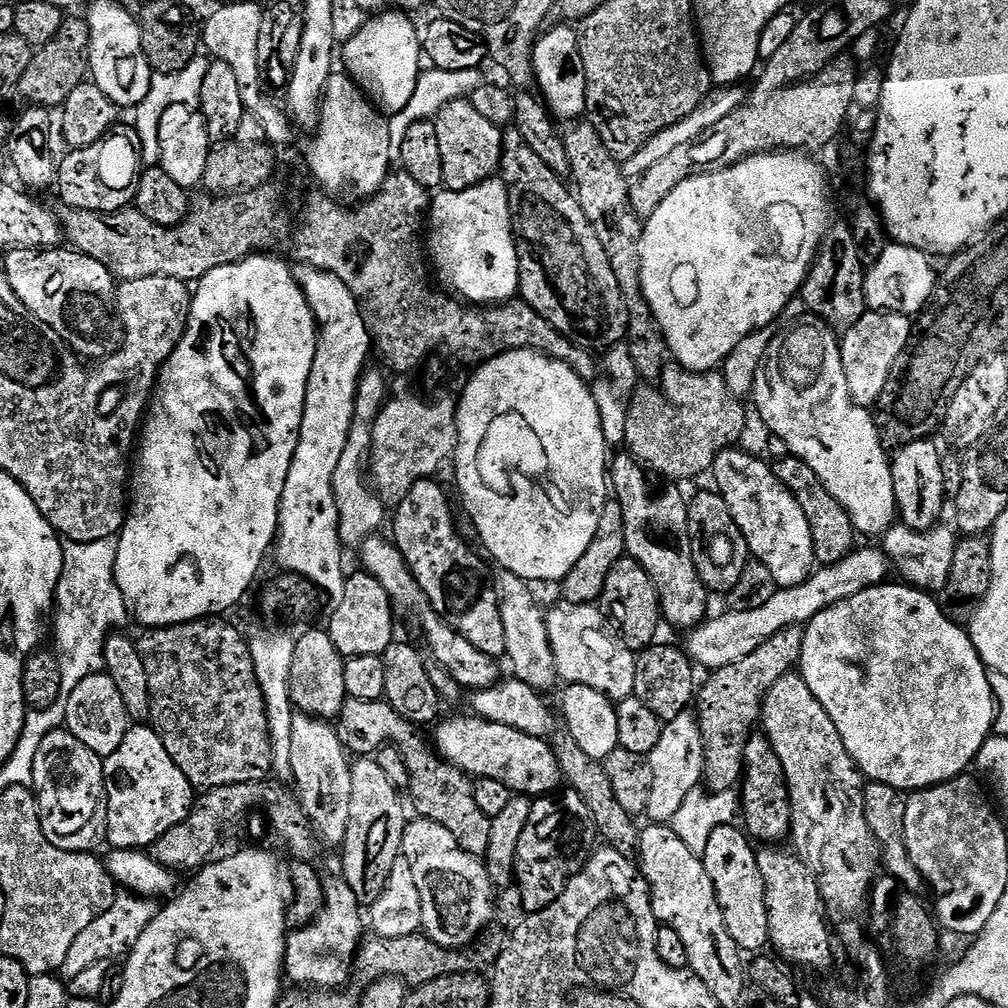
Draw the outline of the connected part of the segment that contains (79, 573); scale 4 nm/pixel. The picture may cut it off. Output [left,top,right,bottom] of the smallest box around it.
[54,540,130,694]

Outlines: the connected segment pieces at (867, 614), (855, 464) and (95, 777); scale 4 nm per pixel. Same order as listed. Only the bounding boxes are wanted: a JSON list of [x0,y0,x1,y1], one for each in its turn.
[[798,582,996,794],[754,322,898,538],[32,727,108,852]]

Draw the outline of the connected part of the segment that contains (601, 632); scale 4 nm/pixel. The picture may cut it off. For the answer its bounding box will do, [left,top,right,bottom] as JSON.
[545,600,637,702]

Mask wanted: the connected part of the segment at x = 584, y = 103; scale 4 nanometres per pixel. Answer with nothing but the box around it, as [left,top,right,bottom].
[532,26,588,121]

